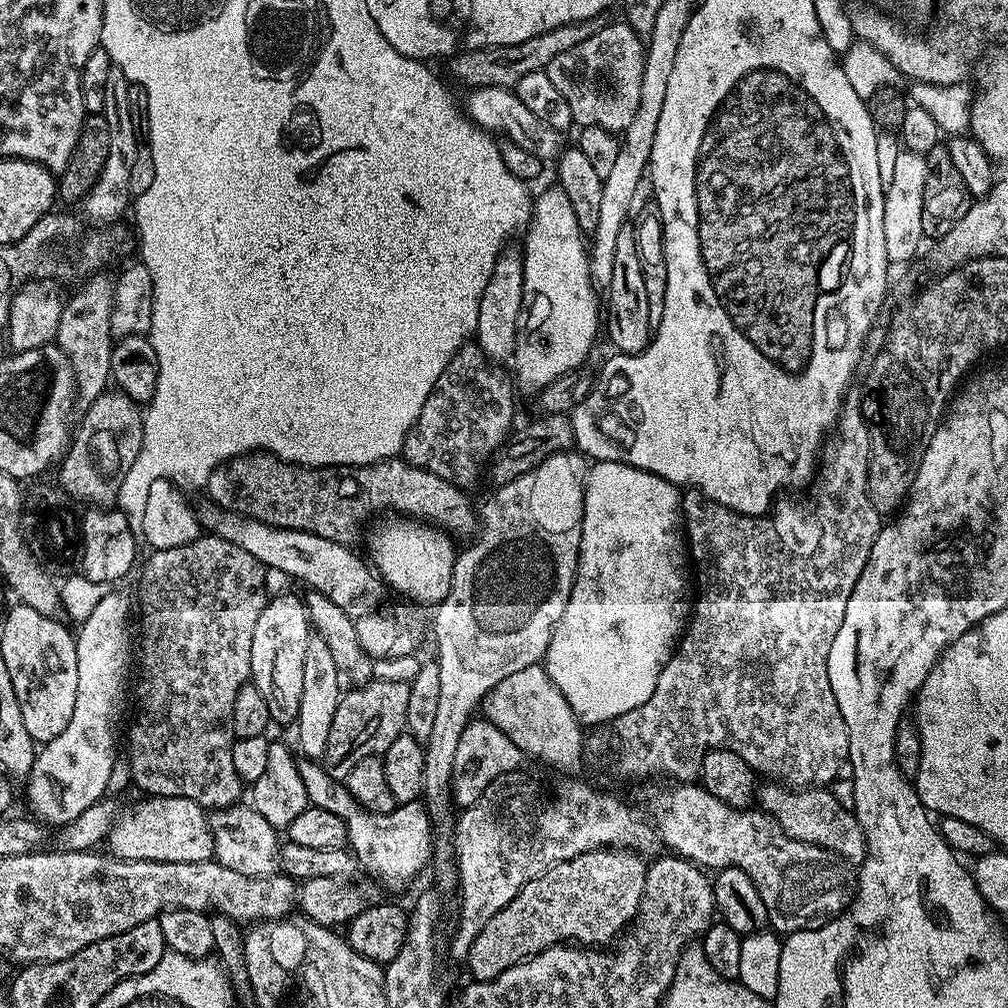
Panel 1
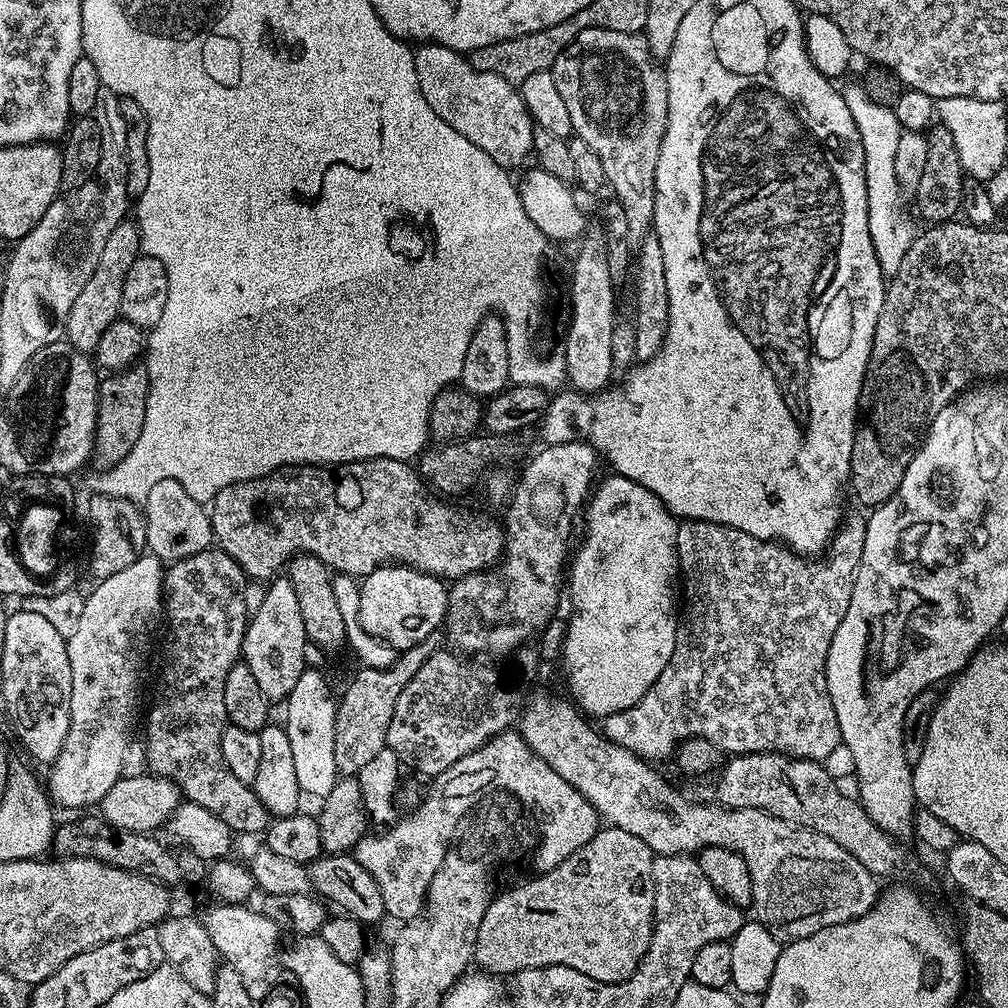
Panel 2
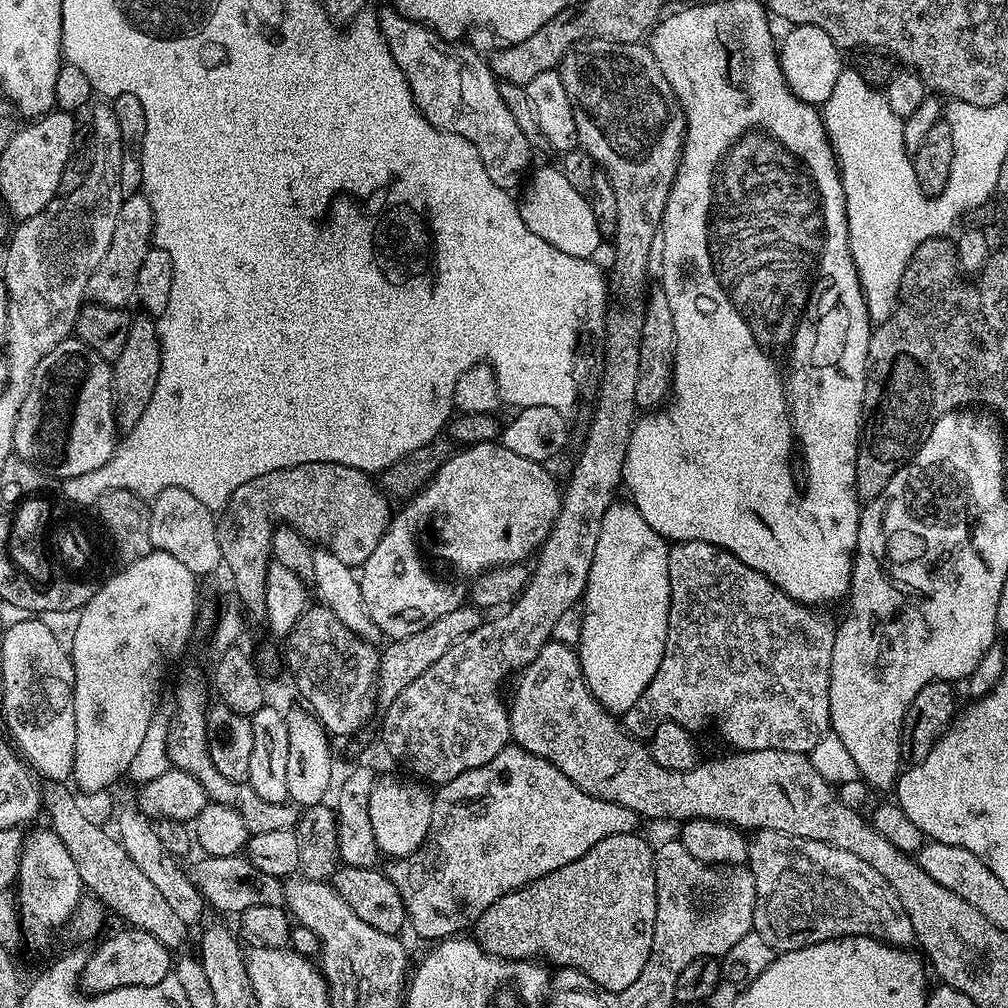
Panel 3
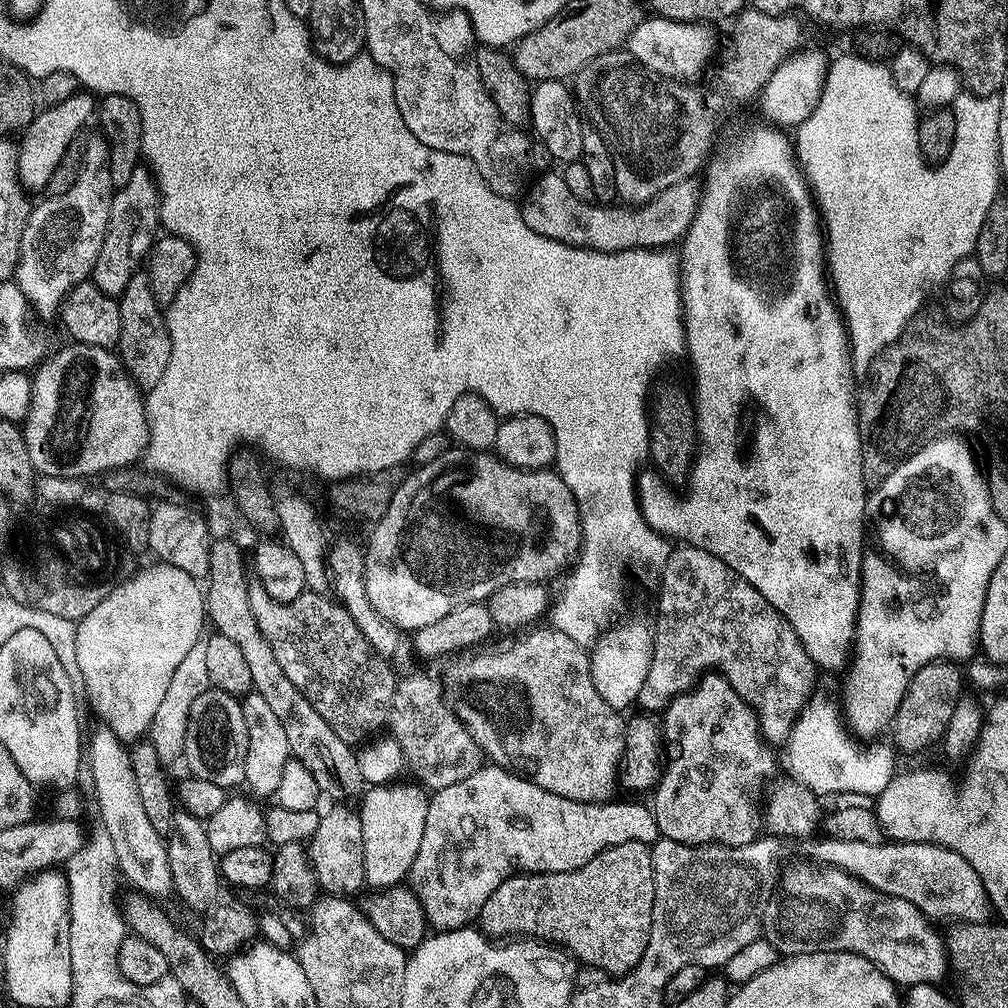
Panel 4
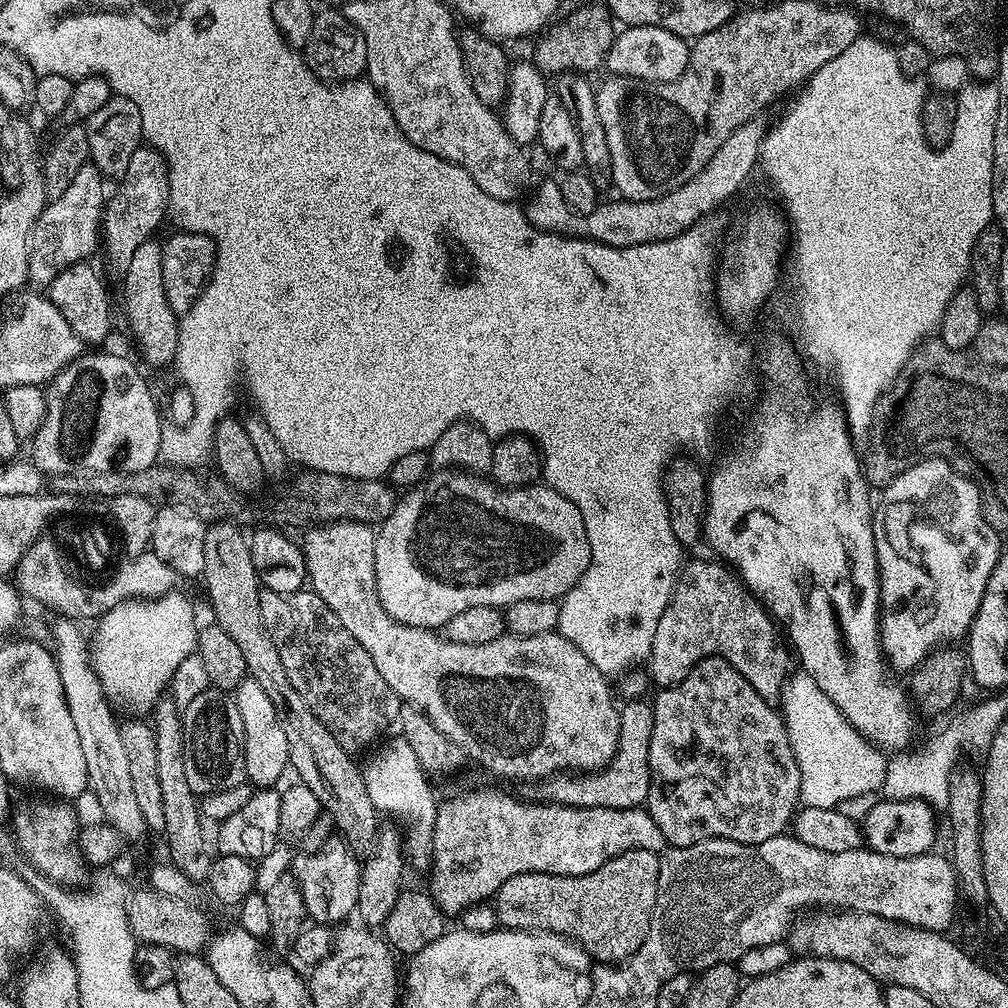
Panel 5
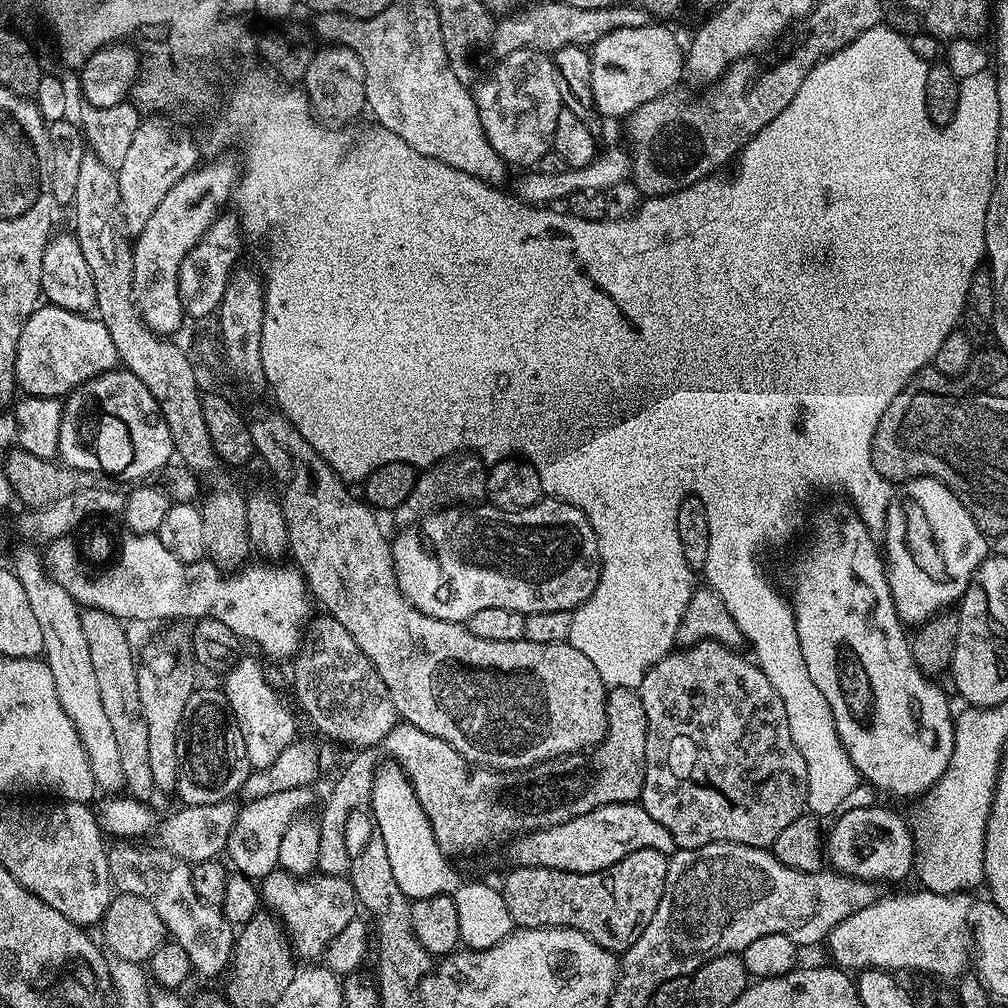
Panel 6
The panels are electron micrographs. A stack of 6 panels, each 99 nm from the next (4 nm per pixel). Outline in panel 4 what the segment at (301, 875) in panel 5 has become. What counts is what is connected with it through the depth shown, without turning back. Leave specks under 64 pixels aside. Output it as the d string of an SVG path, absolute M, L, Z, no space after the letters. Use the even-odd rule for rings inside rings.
M355 807L332 808L328 813L325 811L321 815L318 830L312 835L310 841L310 861L316 871L319 887L325 893L352 898L355 897L354 894L360 887L365 887L362 822L360 821L359 811Z

